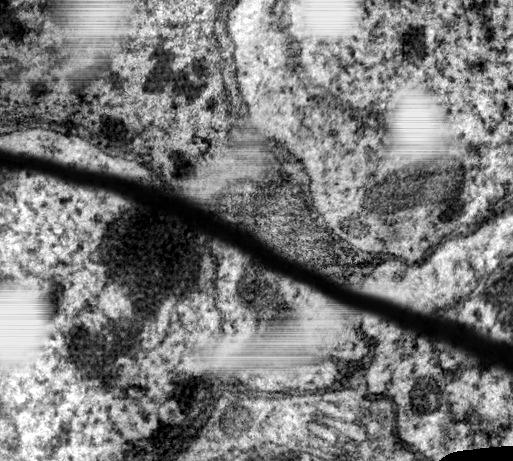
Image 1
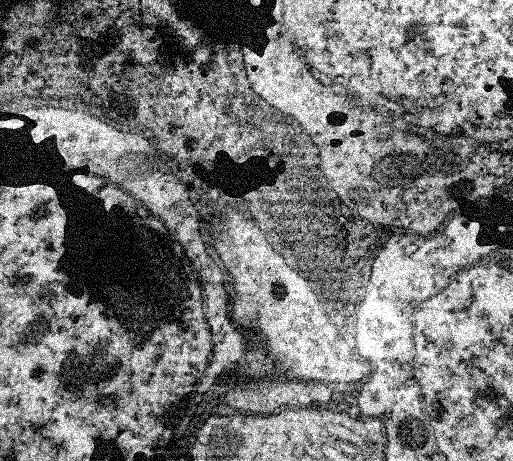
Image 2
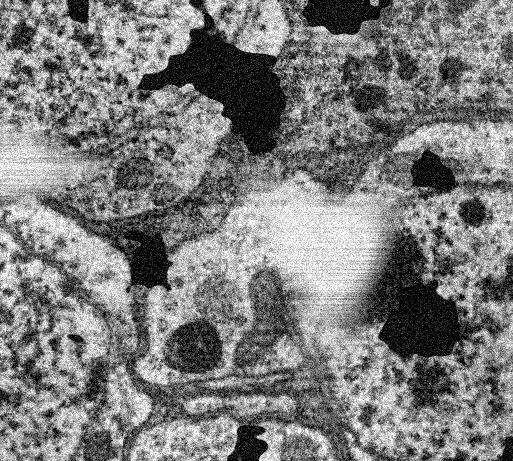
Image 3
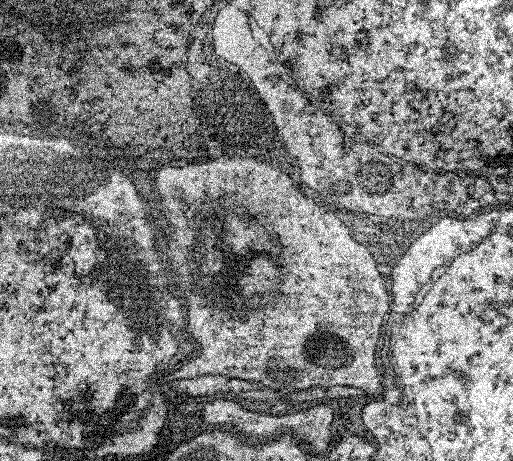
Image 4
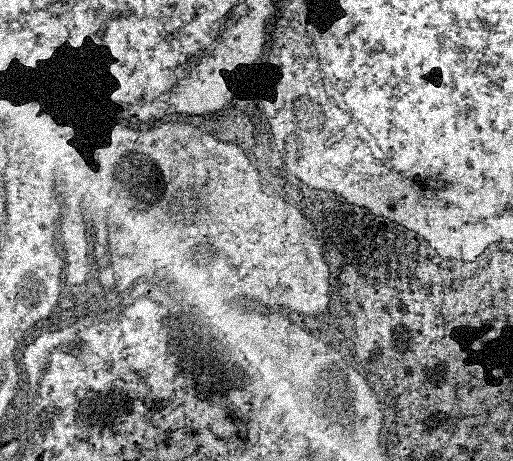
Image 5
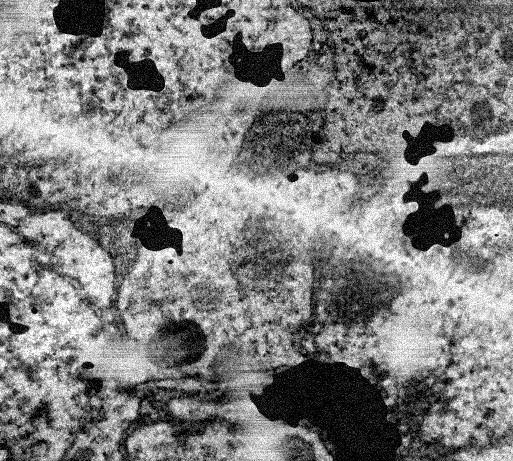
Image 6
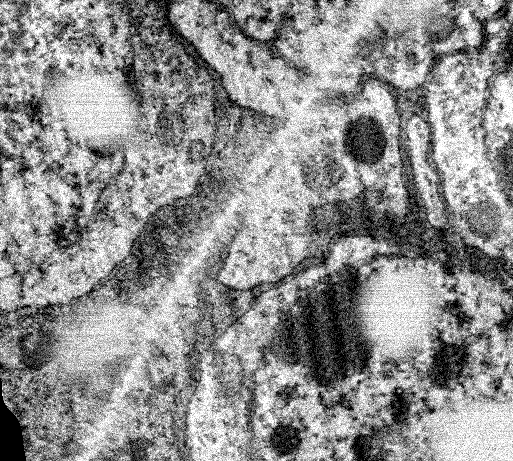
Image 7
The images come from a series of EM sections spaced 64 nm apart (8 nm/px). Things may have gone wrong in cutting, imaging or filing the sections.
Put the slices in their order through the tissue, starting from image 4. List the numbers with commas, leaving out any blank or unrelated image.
4, 6, 5, 3, 7, 2, 1

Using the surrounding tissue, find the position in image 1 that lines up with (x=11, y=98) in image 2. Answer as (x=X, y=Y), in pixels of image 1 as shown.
(x=1, y=123)

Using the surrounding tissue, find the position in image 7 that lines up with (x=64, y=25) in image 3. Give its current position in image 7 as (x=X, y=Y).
(x=12, y=91)

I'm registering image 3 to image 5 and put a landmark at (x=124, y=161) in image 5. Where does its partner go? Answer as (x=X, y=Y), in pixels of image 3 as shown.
(x=169, y=361)

